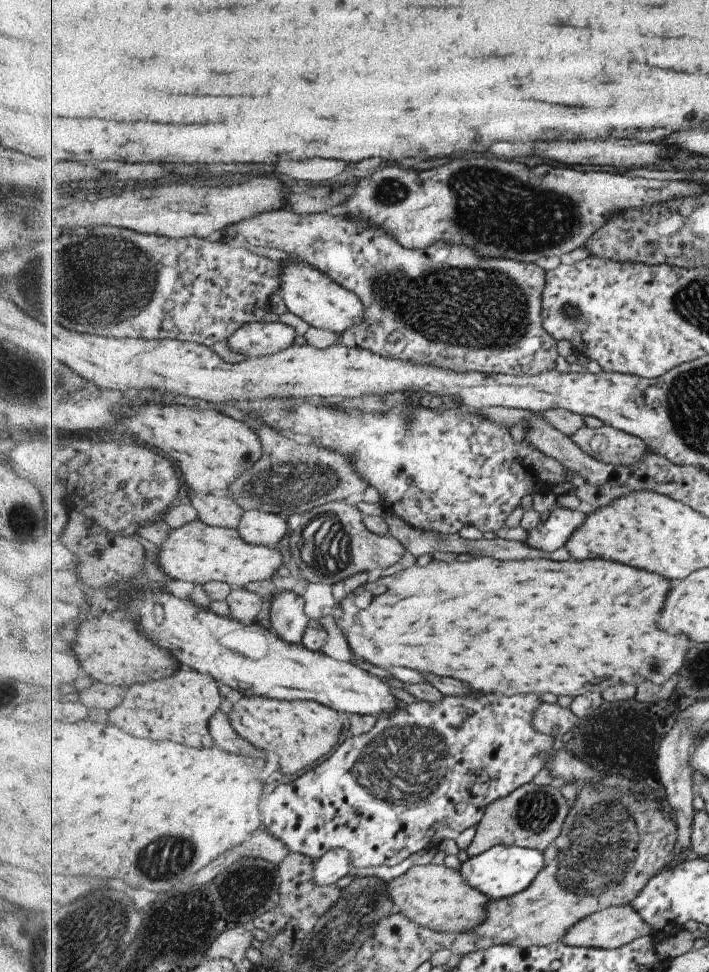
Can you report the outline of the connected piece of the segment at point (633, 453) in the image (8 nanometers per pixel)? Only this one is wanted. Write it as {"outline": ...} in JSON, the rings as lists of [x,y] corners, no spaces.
{"outline":[[[586,425],[570,438],[594,458],[622,466],[632,466],[652,451],[646,441],[639,436],[610,425],[604,425],[599,429]]]}

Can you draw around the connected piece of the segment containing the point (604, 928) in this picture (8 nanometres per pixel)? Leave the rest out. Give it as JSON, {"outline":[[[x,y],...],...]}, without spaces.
{"outline":[[[634,906],[608,907],[574,926],[564,942],[575,947],[618,949],[638,938],[652,936],[652,932],[652,926]]]}

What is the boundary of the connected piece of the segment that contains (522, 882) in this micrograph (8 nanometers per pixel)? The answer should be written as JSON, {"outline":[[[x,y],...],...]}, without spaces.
{"outline":[[[500,845],[485,854],[469,858],[462,864],[460,872],[472,888],[478,888],[492,901],[507,899],[528,890],[546,867],[546,853],[522,846]]]}

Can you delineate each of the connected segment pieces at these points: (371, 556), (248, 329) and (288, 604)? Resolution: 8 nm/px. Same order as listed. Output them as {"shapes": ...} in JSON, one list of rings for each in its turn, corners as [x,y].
{"shapes":[[[[334,501],[301,516],[302,541],[292,542],[293,565],[311,582],[338,584],[347,578],[376,568],[390,568],[402,562],[408,548],[396,537],[372,532],[364,522],[359,505]]],[[[256,322],[242,326],[229,340],[232,350],[246,356],[266,356],[292,348],[296,336],[298,332],[284,322]]],[[[286,590],[273,598],[271,609],[272,625],[276,632],[290,644],[303,644],[310,616],[306,612],[306,600],[298,592]]]]}

